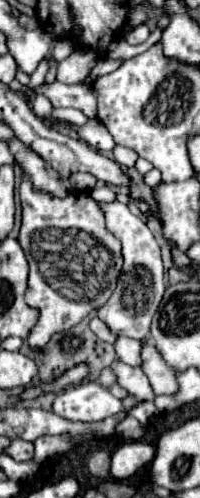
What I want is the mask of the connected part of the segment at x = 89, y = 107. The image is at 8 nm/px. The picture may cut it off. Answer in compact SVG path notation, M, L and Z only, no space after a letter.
M59 81L41 83L33 89L35 95L45 95L53 107L73 107L83 111L89 119L97 115L97 99L87 85L65 85Z

